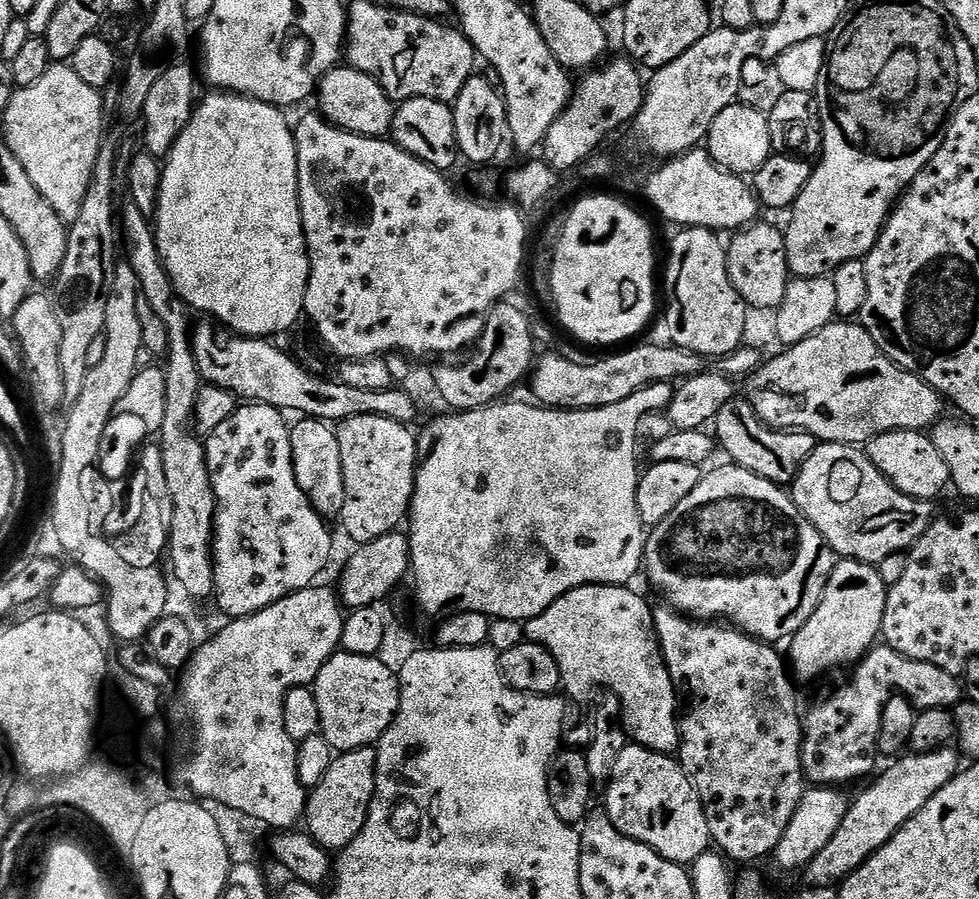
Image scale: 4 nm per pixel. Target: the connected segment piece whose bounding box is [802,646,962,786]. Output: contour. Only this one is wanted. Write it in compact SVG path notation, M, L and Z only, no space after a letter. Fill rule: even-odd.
M874 646L859 660L859 662L851 669L852 677L845 684L840 684L825 700L820 700L812 709L805 711L802 716L804 725L804 741L802 742L802 766L804 767L804 778L809 785L812 786L848 786L851 780L860 780L863 776L871 777L873 775L872 767L876 764L876 756L878 757L878 749L880 747L880 723L882 722L882 710L886 706L886 702L894 695L902 695L908 697L917 709L925 708L947 708L952 710L962 699L962 684L957 676L950 674L946 670L942 670L938 666L934 666L930 662L918 662L914 658L906 658L902 654L898 654L898 650L887 646Z

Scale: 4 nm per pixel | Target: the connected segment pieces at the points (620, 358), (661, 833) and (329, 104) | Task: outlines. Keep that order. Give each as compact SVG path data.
M667 343L664 344L640 344L637 348L630 349L629 352L620 352L617 356L608 356L605 360L598 361L597 364L587 362L584 365L579 365L577 362L568 361L559 354L552 354L552 356L541 355L535 361L534 375L531 377L531 380L533 379L532 392L537 396L533 397L541 405L549 408L563 408L565 410L601 408L602 406L622 402L622 398L630 398L635 392L640 392L649 384L657 384L663 380L676 382L681 378L695 376L697 372L705 367L705 357L696 356L693 352L686 352L682 348L669 346Z
M630 742L626 750L618 754L618 762L614 762L614 774L606 785L603 811L608 813L610 822L622 834L650 846L662 858L675 864L690 866L701 854L709 851L710 837L708 823L702 802L696 793L696 787L688 781L684 769L680 767L679 759L673 758L667 752L655 752L642 745Z
M337 66L328 71L318 85L320 105L318 111L324 119L342 130L363 136L387 137L392 130L396 113L394 101L382 90L382 86L370 74L359 72L351 66Z

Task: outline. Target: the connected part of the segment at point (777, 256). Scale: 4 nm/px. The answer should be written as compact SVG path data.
M753 222L737 231L731 241L727 241L728 273L732 285L738 290L744 303L749 308L777 309L786 297L786 290L790 281L787 264L786 242L784 233L772 224Z

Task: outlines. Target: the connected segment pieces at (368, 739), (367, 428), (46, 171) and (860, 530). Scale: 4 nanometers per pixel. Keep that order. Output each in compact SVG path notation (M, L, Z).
M343 650L330 657L314 681L320 732L337 753L371 748L386 734L400 705L397 673L375 656L355 656Z
M359 416L339 421L336 428L338 446L342 450L342 474L346 482L346 502L338 523L353 540L353 545L369 544L390 532L397 531L405 523L412 506L414 482L416 481L416 436L407 424L399 424L381 416Z
M56 62L46 70L46 74L42 74L42 78L38 78L38 82L34 82L34 86L17 88L14 98L10 98L10 106L6 106L2 113L2 138L18 162L22 162L22 170L30 174L30 182L34 182L38 194L42 194L42 198L54 206L58 218L62 218L65 225L72 224L74 218L78 218L78 210L82 210L82 198L86 198L88 193L94 162L98 158L100 143L104 141L104 100L100 96L103 95L97 89L86 86L86 82L74 74L71 66Z
M817 443L816 448L800 464L795 480L790 485L790 495L798 510L822 534L837 557L860 560L864 564L878 566L882 558L890 558L895 552L907 553L913 544L926 534L934 519L934 507L931 500L919 500L910 494L902 494L870 462L867 451L851 444Z

